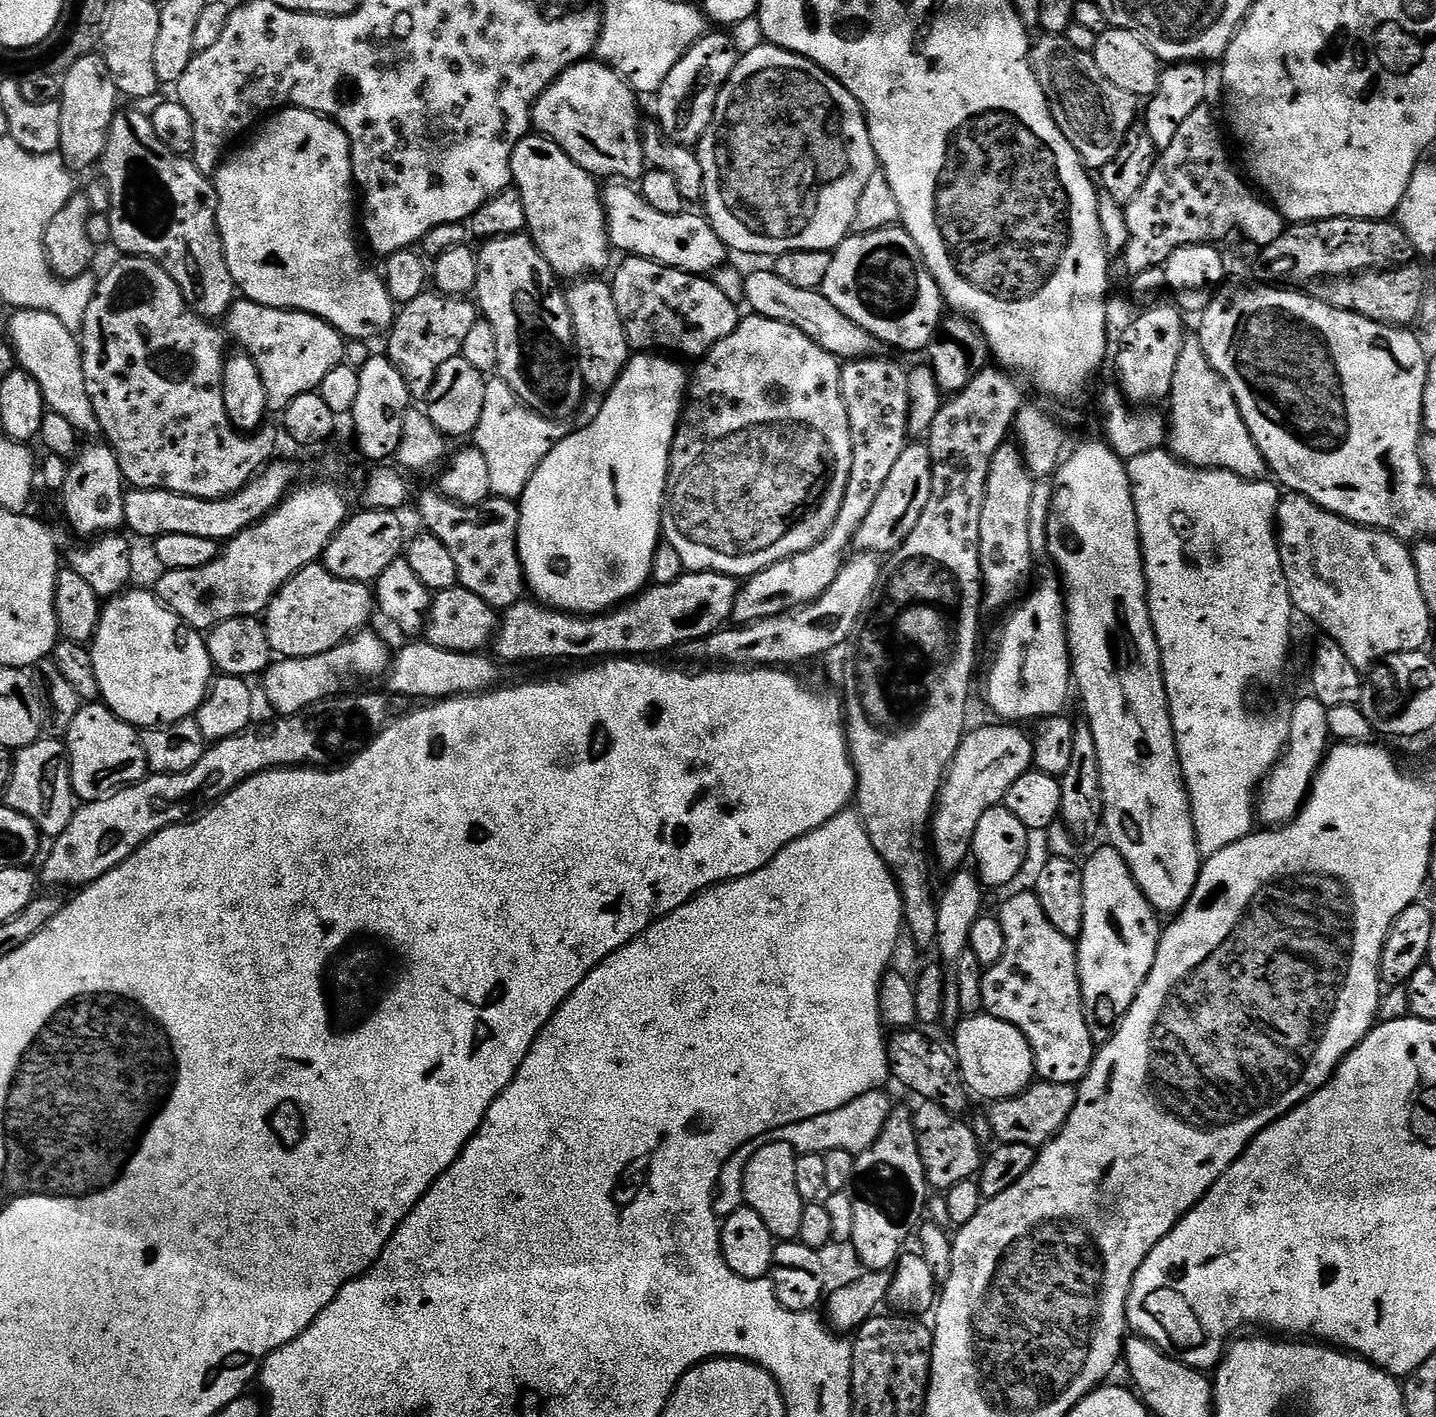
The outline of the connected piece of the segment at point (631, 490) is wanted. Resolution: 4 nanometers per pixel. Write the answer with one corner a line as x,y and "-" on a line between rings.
664,354
633,355
628,365
624,367
624,373
618,378
618,382
603,397
604,405
601,406
600,413
581,432
569,431
563,440
556,443
554,450
546,454
538,470
534,470
523,496
518,501
520,510
518,546
527,587
539,603
547,604
549,608
558,608
561,612
581,614
610,612
649,587
653,579
652,564
655,562
656,550
662,544
662,521
666,507
672,443
676,437
676,425
680,422
680,413
686,403
686,372
684,376
683,370
675,362
677,363
675,359

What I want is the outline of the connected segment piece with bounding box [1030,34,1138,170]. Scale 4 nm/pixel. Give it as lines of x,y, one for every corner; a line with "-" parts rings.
1044,34
1041,40
1031,45
1032,69
1042,86
1052,111
1054,122
1062,134
1078,150
1089,169
1105,168
1118,154
1126,134
1137,123
1137,97
1126,94
1114,86
1098,70
1090,52
1083,52
1070,46
1067,38
1060,34

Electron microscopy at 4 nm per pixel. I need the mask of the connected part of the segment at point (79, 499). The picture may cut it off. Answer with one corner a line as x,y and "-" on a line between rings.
88,442
77,451
69,463
66,482
62,489
64,496
64,516
68,524
84,538
99,538
116,534
125,527
124,497
126,481
118,466
118,458
107,443

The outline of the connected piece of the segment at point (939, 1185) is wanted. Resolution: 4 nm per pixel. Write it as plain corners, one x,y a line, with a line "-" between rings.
924,1102
915,1109
916,1141
920,1157
924,1163
924,1173
928,1176
929,1185
936,1190
953,1188
958,1182
973,1179
982,1167
982,1151
980,1152
980,1140
972,1133
970,1125
955,1112
948,1112
942,1105
935,1102

